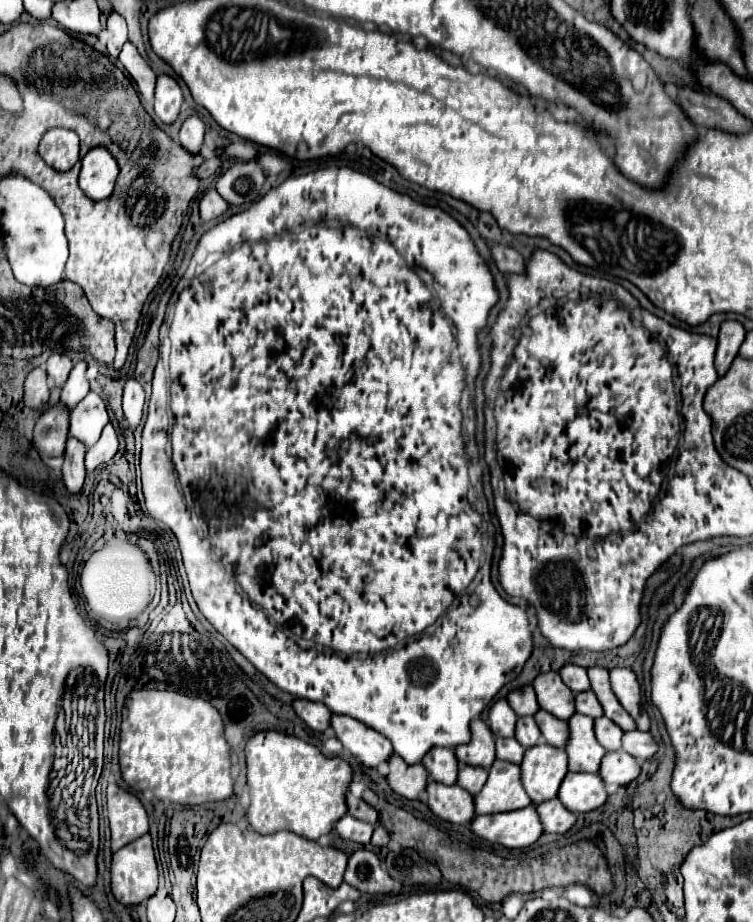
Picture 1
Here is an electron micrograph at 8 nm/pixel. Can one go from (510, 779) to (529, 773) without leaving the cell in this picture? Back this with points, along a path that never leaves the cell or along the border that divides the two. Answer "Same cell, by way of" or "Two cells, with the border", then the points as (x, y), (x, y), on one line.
Two cells, with the border (519, 764), (520, 781), (523, 783), (524, 791), (526, 791), (528, 797), (533, 801), (533, 804)

